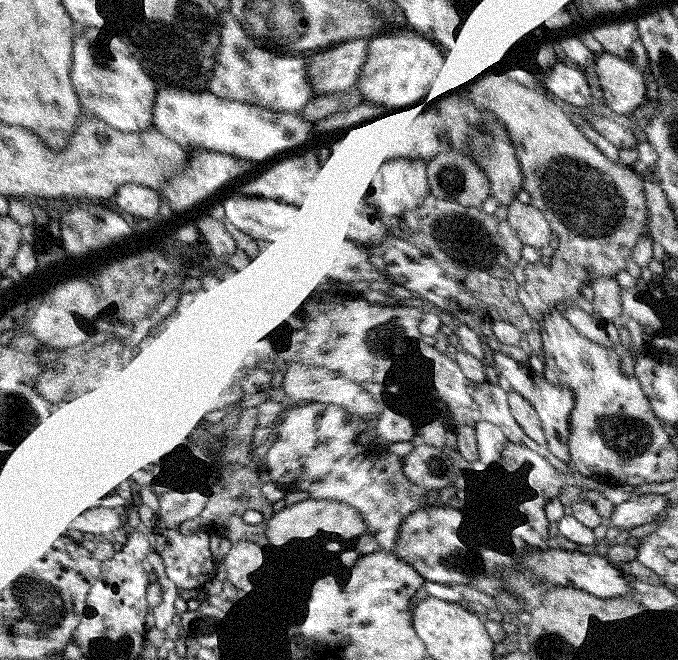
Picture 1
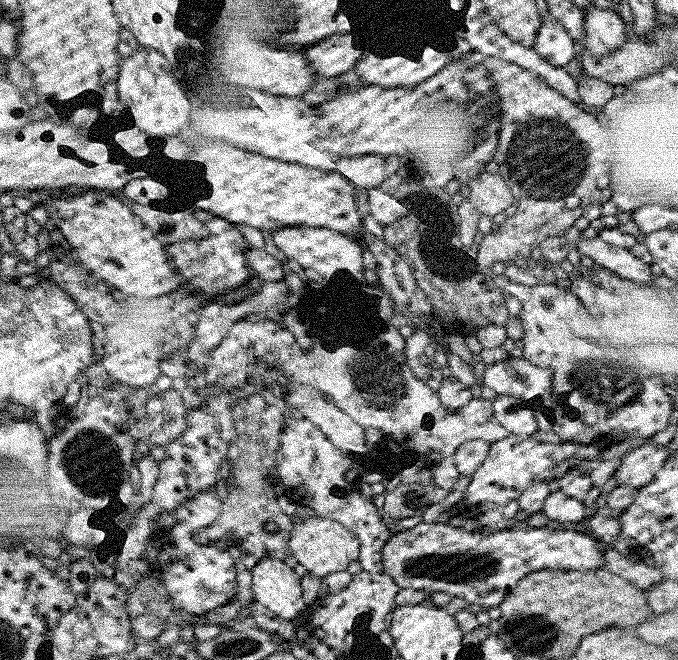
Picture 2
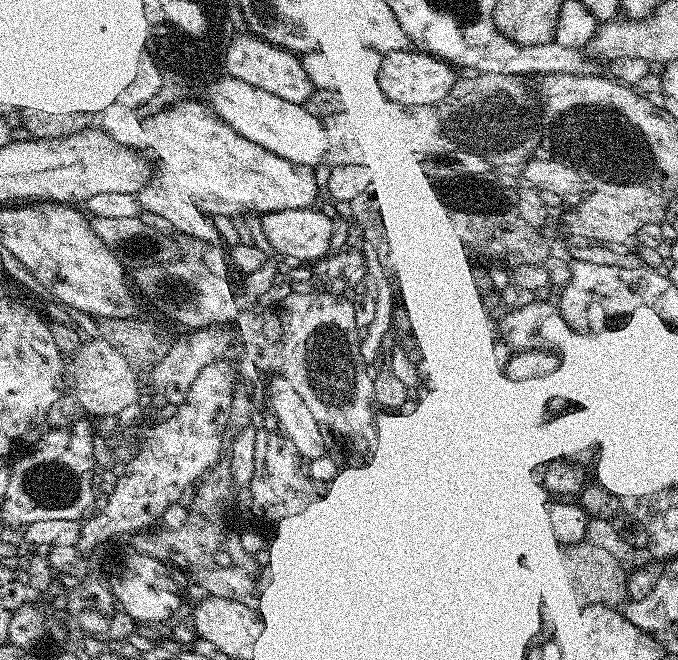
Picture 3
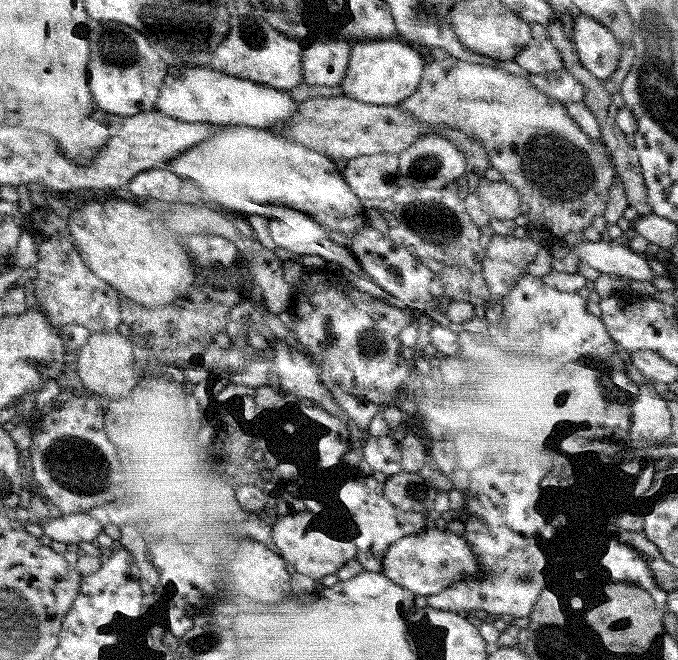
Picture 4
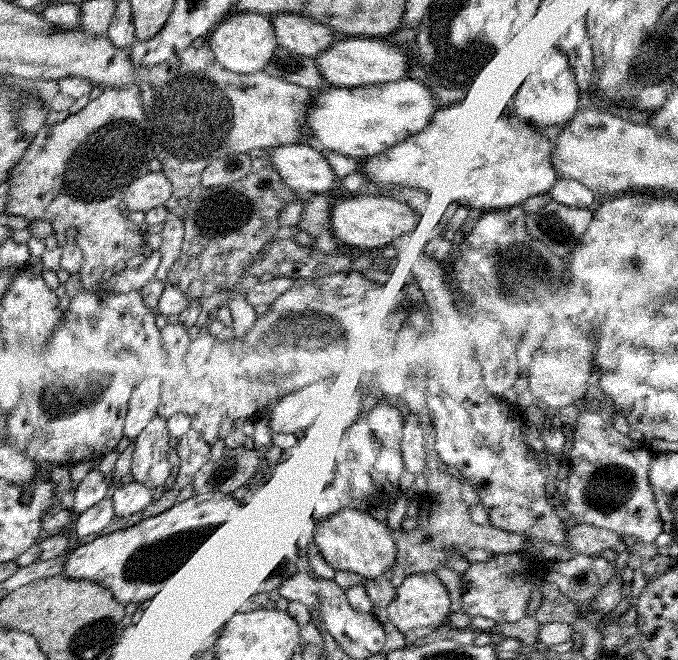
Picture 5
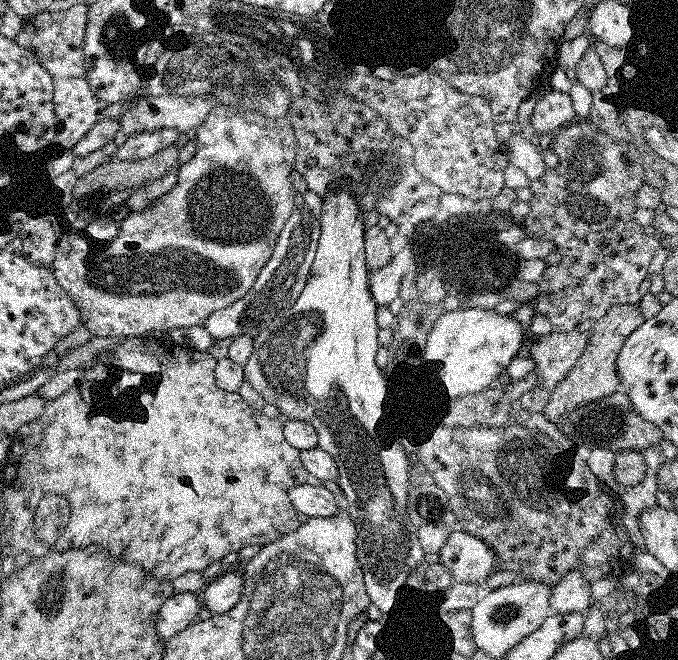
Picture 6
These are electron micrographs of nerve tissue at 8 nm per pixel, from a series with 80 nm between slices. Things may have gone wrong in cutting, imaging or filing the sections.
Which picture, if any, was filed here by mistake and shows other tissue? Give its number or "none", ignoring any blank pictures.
6

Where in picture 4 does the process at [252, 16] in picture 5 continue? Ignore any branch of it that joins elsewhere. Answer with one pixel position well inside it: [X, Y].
[382, 73]

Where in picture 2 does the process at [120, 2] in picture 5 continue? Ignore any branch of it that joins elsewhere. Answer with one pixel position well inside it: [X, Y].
[555, 43]

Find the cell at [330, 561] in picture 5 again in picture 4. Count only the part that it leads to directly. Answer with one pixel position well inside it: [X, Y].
[317, 547]

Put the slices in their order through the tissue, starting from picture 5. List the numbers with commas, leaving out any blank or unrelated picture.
5, 3, 2, 1, 4

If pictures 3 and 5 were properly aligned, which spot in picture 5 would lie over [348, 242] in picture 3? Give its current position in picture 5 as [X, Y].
[305, 236]

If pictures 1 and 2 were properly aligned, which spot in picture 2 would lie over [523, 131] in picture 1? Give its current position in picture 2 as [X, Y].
[501, 101]

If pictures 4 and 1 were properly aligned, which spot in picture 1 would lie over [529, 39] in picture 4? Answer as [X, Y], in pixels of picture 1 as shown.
[550, 59]

